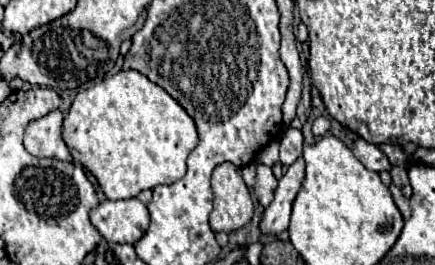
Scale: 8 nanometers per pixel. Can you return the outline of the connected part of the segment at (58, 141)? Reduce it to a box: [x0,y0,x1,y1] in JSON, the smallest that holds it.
[24,109,72,161]

